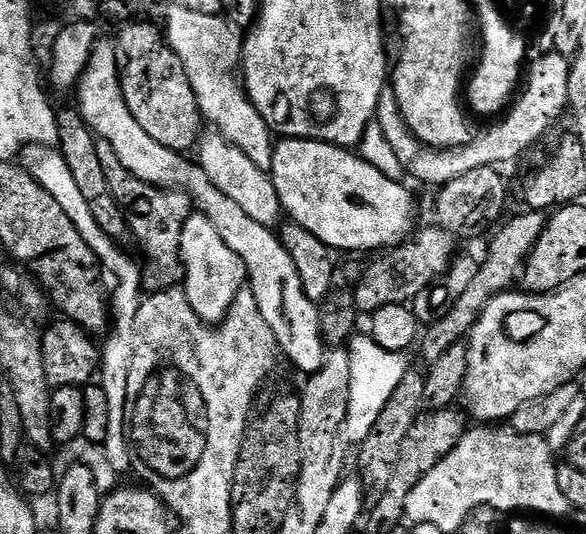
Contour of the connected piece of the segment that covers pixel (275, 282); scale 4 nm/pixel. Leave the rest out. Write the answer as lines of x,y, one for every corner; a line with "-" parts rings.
102,41
95,46
84,73
78,78
76,94
78,114
101,142
112,145
112,153
120,157
120,165
124,165
128,173
132,173
140,181
151,183
153,187
185,191
193,206
206,215
212,225
216,225
216,233
220,233
224,245
228,245
228,249
232,249
232,253
236,253
236,257
244,261
248,286
256,297
256,305
260,305
264,320
276,335
281,354
286,359
290,358
291,365
296,370
303,371
303,376
315,375
326,360
328,347
322,338
319,308
308,301
300,285
296,261
292,261
281,238
271,228
252,221
239,205
209,180
207,173
197,162
189,163
185,154
164,148
144,133
124,101
120,60
113,42

